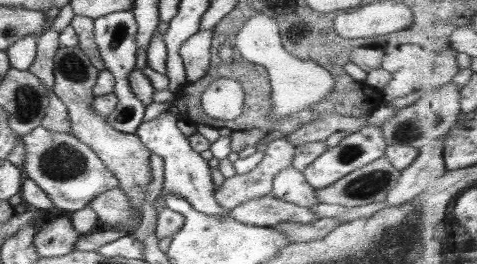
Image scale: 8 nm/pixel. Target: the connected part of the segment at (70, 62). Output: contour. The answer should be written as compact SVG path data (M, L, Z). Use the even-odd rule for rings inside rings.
M61 46L53 58L53 73L55 76L53 91L67 106L70 133L86 143L100 157L105 167L118 179L119 188L126 193L131 206L140 209L142 213L141 206L145 199L143 188L146 188L152 180L150 149L144 146L136 133L126 134L112 128L108 124L107 116L100 116L95 112L92 102L96 96L92 92L92 87L99 77L99 70L80 47Z

